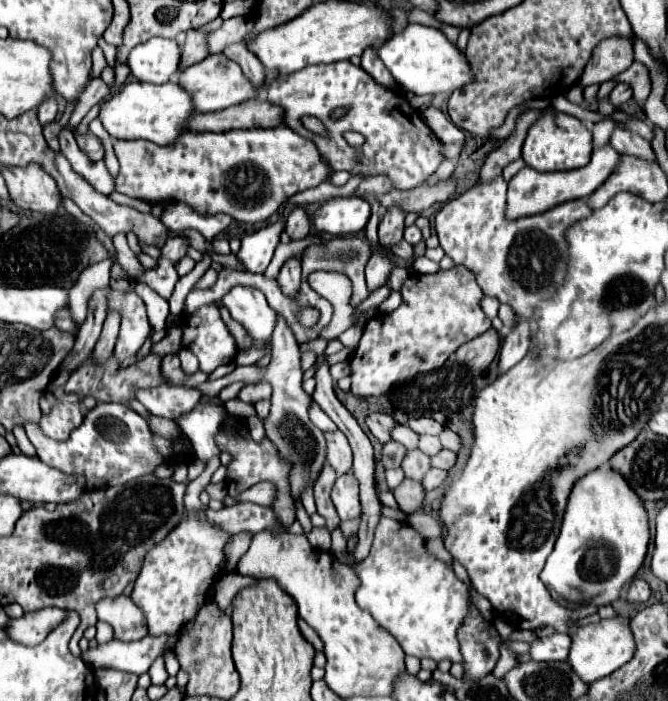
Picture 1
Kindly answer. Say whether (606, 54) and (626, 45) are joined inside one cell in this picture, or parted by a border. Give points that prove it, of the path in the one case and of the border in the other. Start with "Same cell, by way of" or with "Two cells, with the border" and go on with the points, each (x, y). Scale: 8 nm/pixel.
Same cell, by way of (614, 44)

